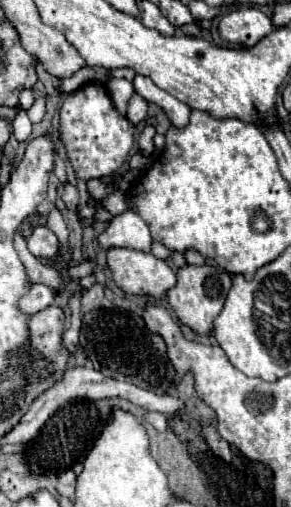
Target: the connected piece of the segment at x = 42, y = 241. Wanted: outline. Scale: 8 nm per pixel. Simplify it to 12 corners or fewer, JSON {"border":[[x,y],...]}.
{"border":[[39,225],[27,239],[37,259],[57,255],[59,241]]}

